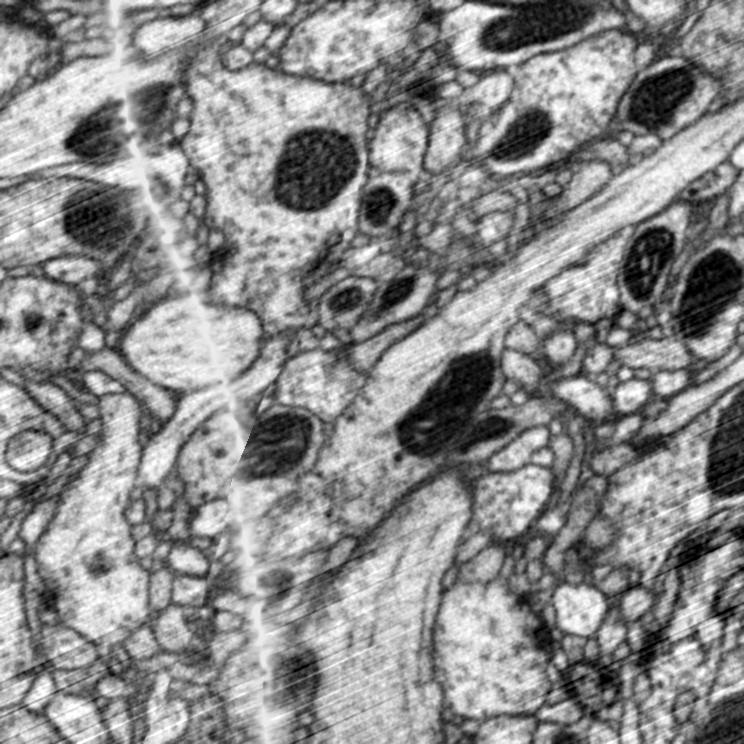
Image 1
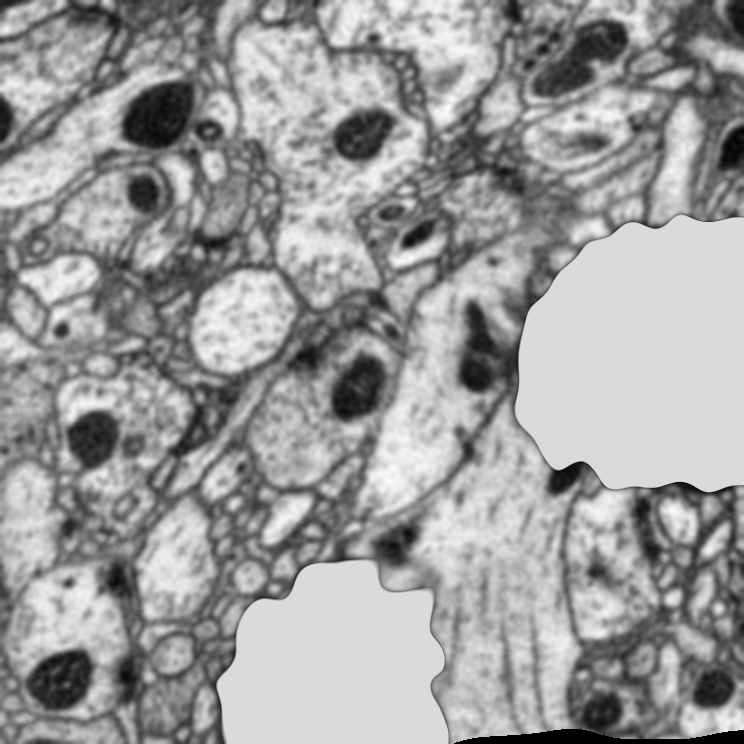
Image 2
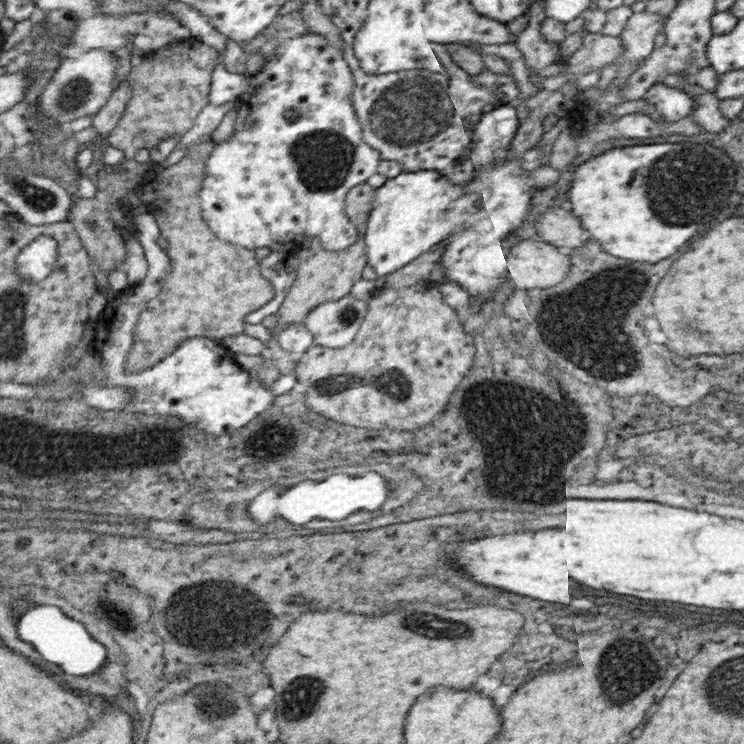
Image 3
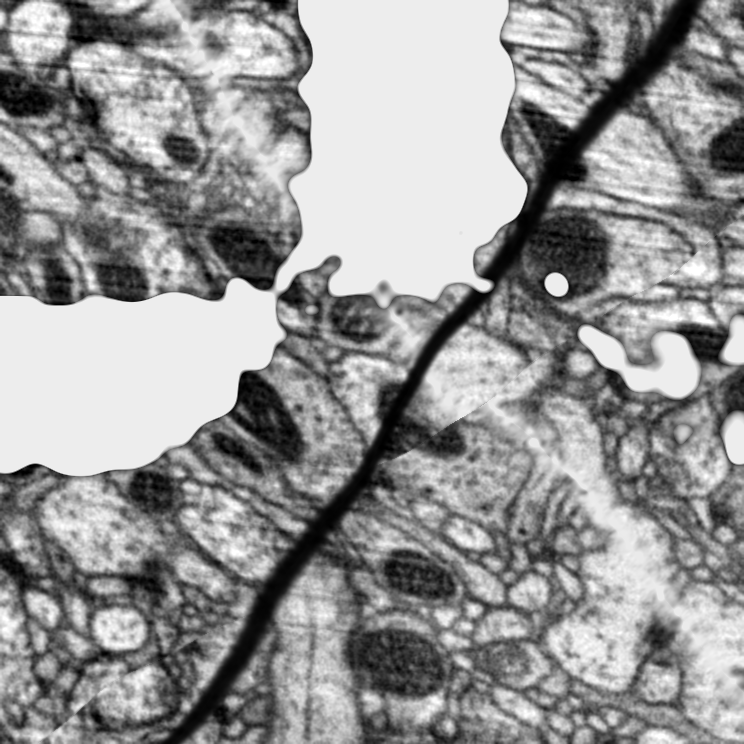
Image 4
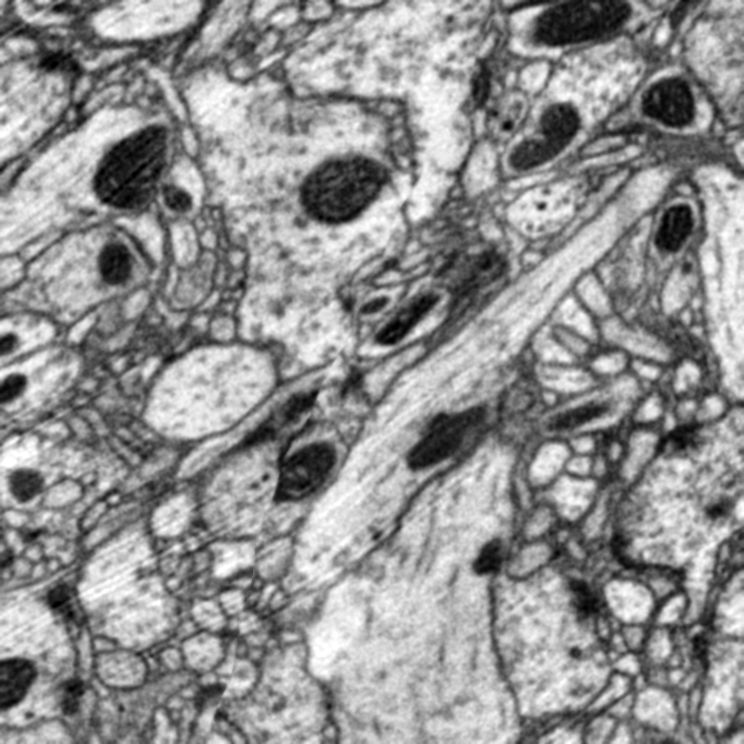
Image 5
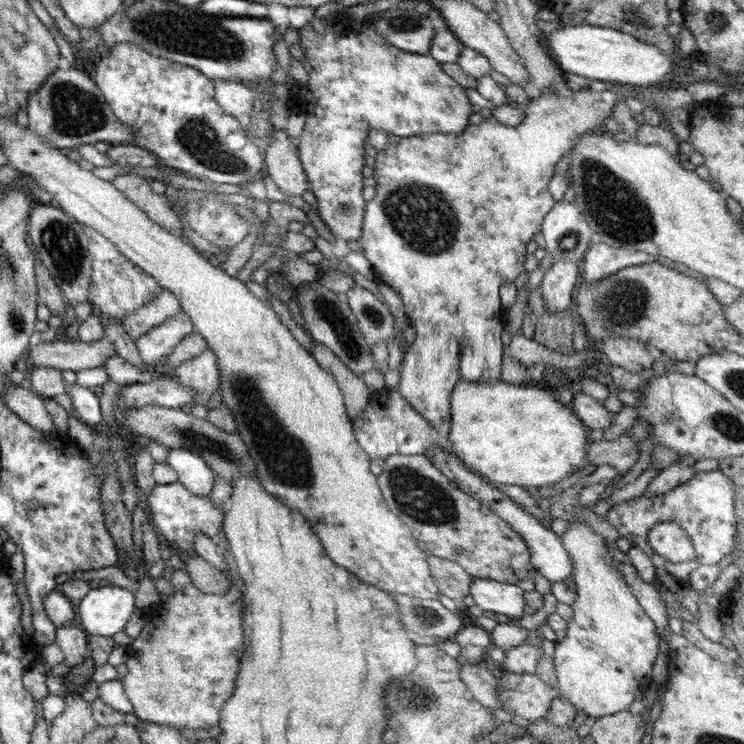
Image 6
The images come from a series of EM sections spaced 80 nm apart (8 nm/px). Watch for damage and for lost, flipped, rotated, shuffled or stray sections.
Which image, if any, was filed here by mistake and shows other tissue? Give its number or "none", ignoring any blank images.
3

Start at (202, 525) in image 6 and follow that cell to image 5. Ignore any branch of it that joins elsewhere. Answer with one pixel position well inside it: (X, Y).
(569, 496)

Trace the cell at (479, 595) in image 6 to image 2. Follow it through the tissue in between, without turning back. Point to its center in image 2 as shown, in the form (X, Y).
(287, 511)

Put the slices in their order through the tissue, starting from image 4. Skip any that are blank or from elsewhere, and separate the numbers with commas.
4, 1, 6, 5, 2

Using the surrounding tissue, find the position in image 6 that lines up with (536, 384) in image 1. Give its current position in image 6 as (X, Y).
(178, 395)

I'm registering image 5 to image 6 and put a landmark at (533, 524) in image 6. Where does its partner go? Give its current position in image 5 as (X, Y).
(202, 474)

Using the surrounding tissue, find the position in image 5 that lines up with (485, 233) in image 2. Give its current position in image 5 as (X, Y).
(472, 313)

